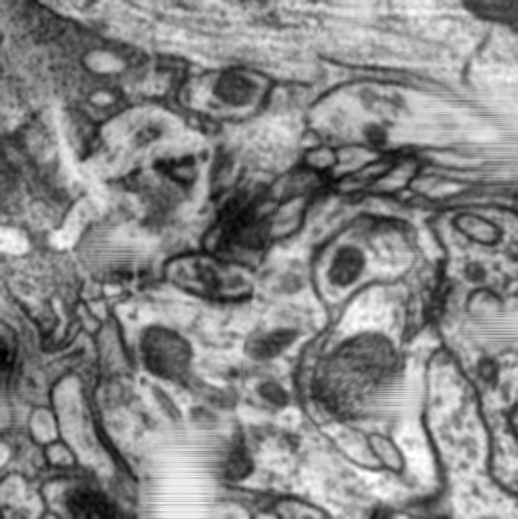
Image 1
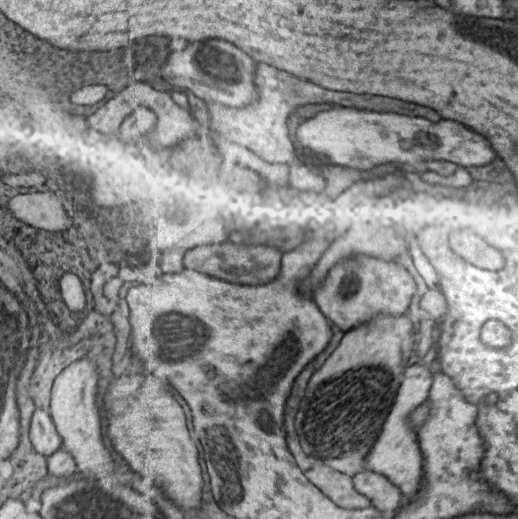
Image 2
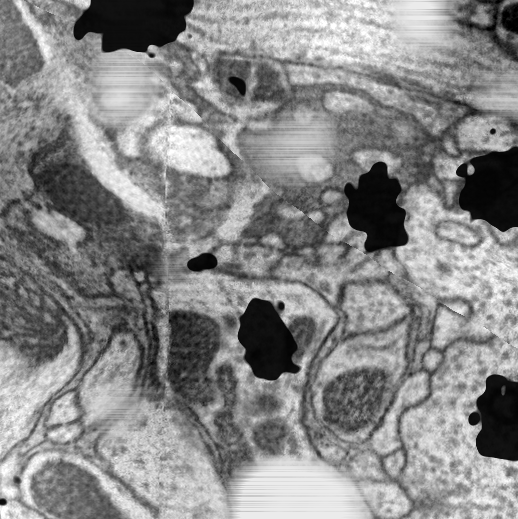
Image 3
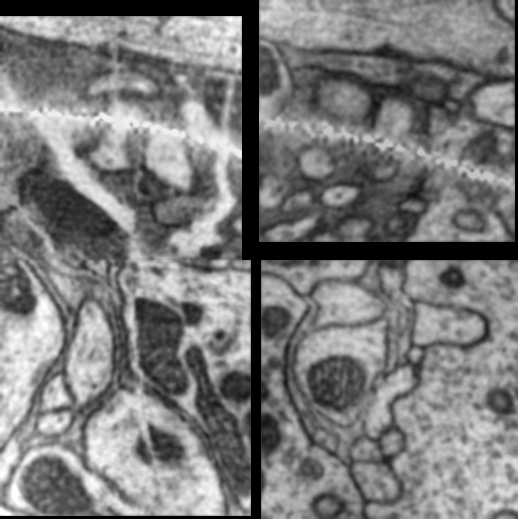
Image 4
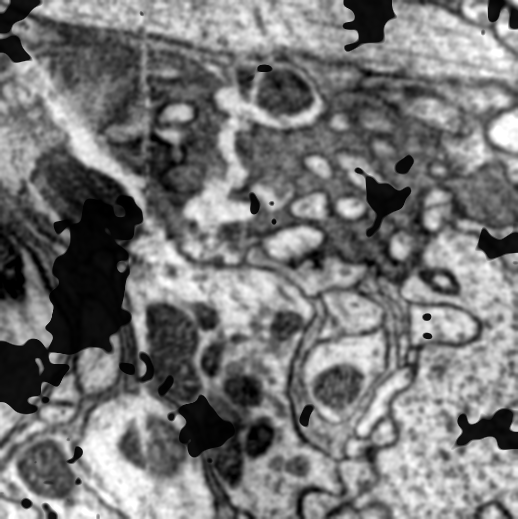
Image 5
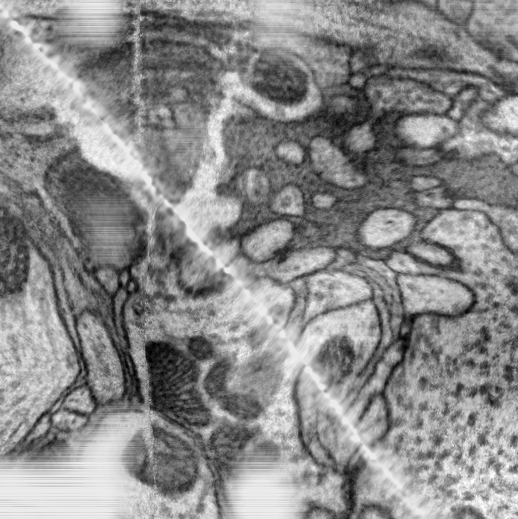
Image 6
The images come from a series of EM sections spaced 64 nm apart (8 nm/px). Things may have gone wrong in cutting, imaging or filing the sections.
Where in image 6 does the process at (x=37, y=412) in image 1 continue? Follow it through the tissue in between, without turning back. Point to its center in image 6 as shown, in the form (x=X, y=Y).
(x=80, y=402)

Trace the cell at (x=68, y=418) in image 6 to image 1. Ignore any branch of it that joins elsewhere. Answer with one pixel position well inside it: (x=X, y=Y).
(x=58, y=455)

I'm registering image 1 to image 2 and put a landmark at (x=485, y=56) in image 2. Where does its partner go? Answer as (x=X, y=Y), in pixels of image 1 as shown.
(x=498, y=30)

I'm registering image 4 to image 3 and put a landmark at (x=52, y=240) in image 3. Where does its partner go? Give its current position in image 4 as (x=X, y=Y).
(x=34, y=243)

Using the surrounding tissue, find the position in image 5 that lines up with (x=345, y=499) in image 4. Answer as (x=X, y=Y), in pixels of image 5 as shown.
(x=334, y=496)

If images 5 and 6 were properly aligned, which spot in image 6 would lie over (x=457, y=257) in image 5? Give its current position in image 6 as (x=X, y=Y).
(x=455, y=231)

